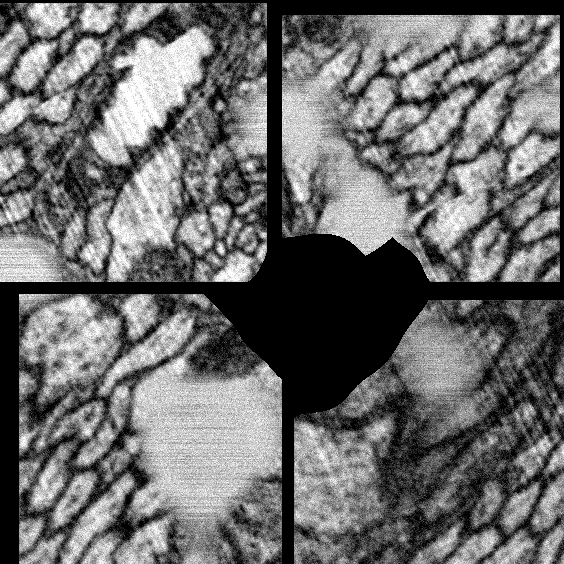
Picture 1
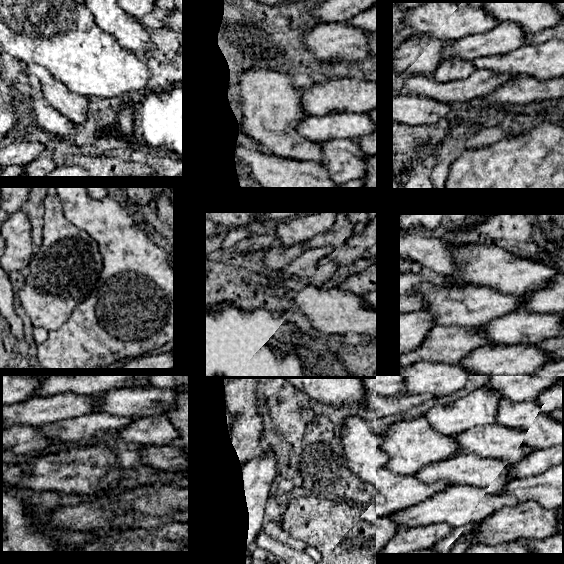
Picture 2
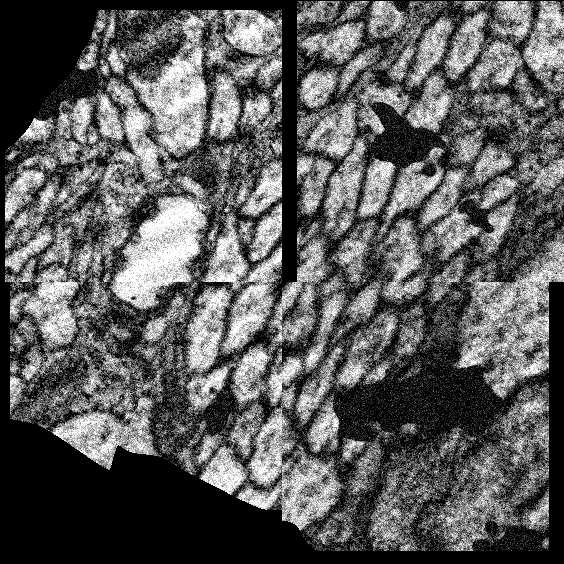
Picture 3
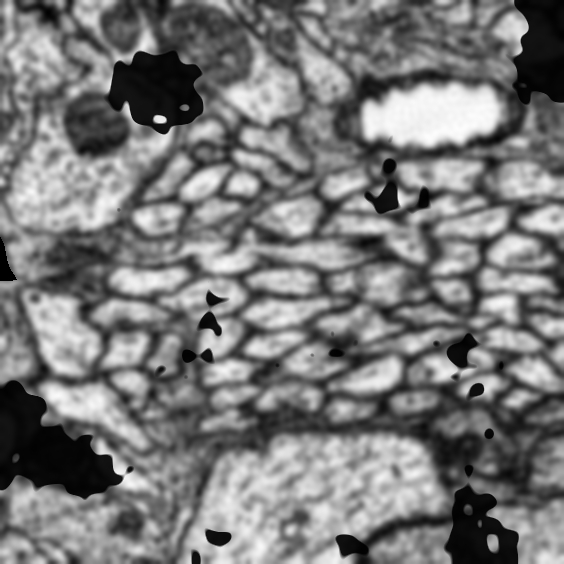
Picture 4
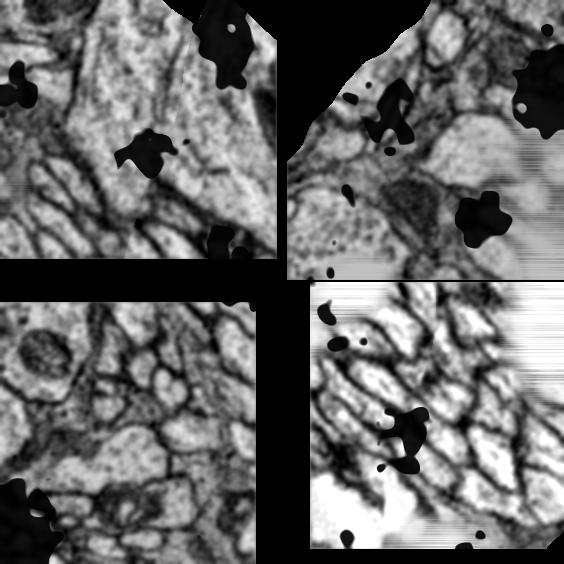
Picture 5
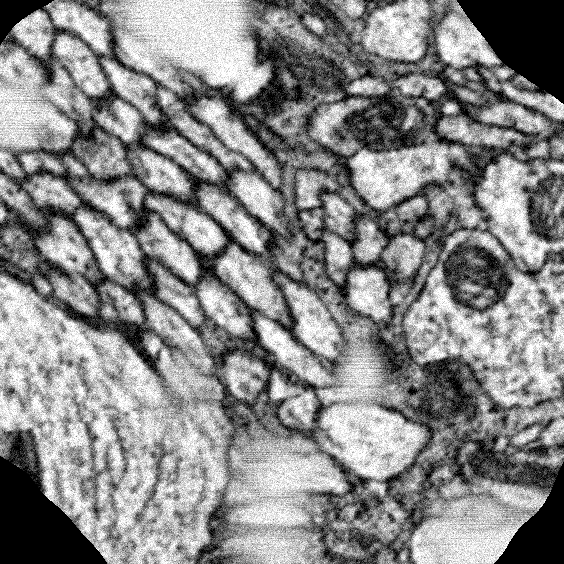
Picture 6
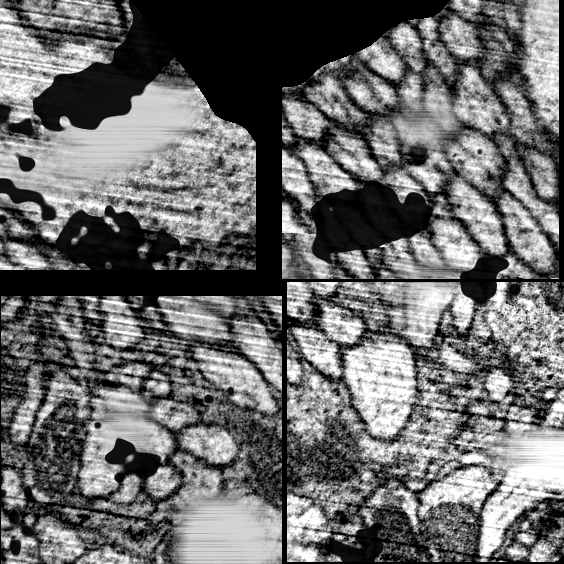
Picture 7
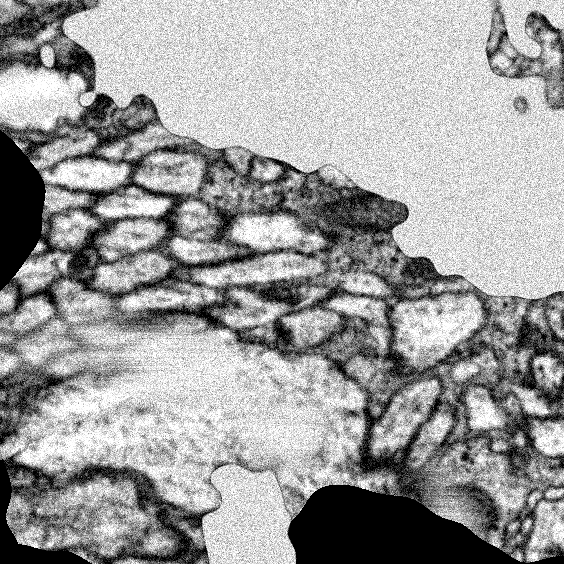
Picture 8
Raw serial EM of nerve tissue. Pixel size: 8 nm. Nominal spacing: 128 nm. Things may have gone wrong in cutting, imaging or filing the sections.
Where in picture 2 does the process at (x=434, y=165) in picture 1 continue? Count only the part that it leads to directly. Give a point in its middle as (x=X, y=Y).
(x=389, y=492)

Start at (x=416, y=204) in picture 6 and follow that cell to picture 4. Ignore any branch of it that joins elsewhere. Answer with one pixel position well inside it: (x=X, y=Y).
(x=211, y=130)

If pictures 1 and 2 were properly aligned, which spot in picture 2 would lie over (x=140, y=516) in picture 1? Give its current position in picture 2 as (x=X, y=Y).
(x=494, y=297)

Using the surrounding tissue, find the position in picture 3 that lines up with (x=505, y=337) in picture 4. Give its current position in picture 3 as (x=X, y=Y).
(x=300, y=421)

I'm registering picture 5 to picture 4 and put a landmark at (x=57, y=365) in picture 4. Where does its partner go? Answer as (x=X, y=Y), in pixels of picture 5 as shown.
(x=452, y=117)

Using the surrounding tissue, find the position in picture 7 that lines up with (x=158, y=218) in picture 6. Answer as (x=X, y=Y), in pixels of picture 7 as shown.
(x=473, y=233)

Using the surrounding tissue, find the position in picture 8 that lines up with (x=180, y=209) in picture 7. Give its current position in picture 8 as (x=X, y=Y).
(x=384, y=479)

